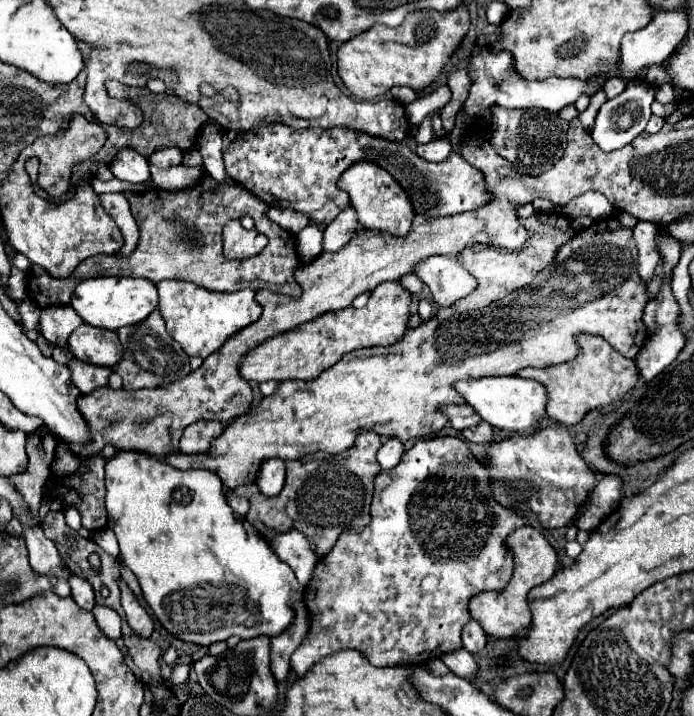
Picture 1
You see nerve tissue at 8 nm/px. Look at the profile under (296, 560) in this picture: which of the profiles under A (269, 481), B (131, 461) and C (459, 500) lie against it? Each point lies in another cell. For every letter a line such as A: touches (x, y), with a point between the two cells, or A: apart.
A: apart
B: touches (286, 563)
C: touches (312, 572)

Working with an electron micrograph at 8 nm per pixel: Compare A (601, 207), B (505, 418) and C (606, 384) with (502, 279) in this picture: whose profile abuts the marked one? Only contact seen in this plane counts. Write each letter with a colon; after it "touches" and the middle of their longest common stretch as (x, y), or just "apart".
A: touches (565, 214)
B: apart
C: apart

